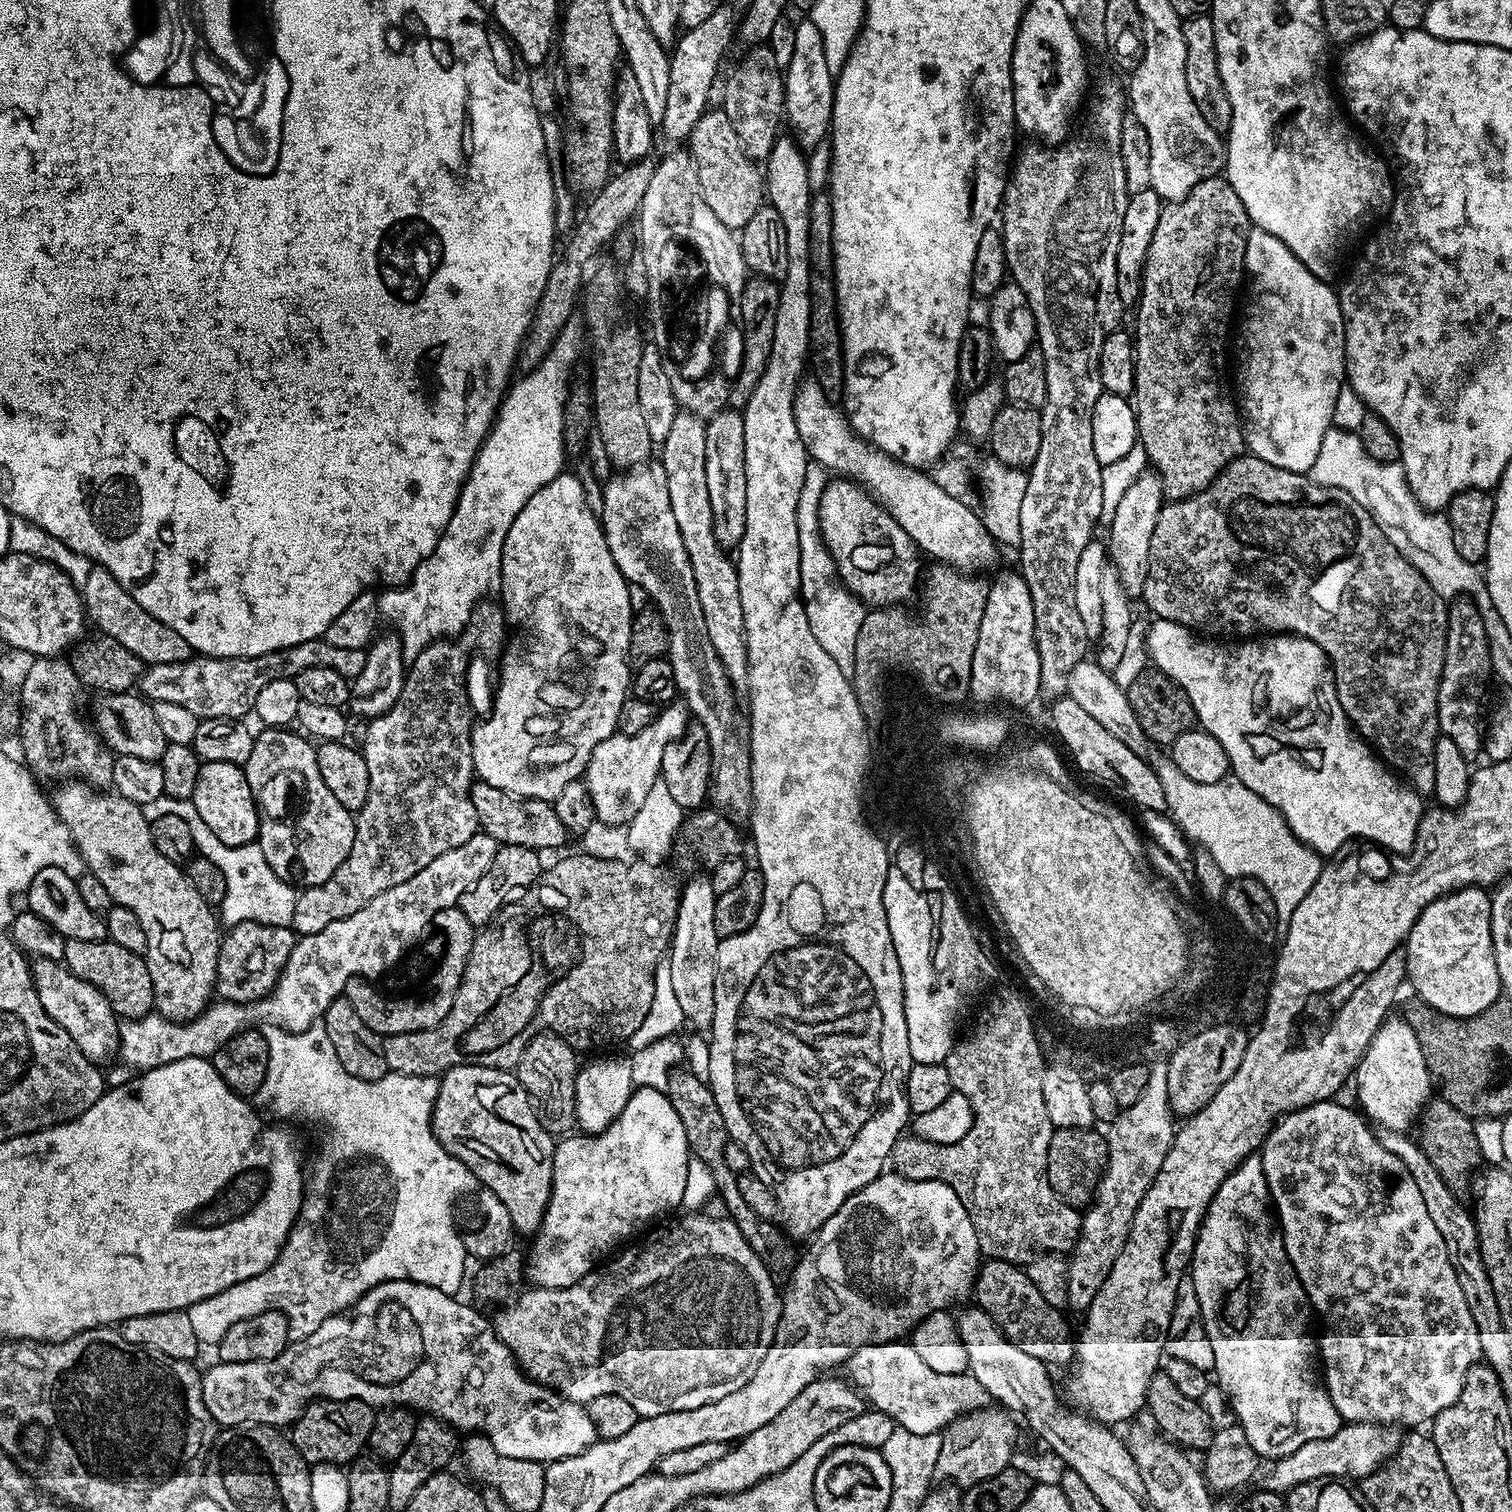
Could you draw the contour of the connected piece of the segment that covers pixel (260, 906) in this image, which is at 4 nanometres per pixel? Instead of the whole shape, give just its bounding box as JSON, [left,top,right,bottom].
[155,795,298,928]

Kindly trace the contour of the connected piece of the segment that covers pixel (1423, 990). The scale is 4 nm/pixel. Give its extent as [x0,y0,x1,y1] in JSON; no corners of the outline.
[1406,887,1501,1016]

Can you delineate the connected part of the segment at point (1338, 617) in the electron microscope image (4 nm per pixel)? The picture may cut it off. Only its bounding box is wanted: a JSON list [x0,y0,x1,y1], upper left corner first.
[1142,454,1448,794]

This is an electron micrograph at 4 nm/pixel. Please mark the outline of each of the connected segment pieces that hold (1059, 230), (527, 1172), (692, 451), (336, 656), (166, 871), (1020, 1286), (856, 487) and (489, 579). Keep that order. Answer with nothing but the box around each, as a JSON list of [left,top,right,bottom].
[[1002,80,1129,698],[432,1064,556,1238],[662,411,748,686],[138,638,367,720],[54,783,222,1022],[974,1258,1074,1366],[820,478,922,606],[378,319,586,662]]

